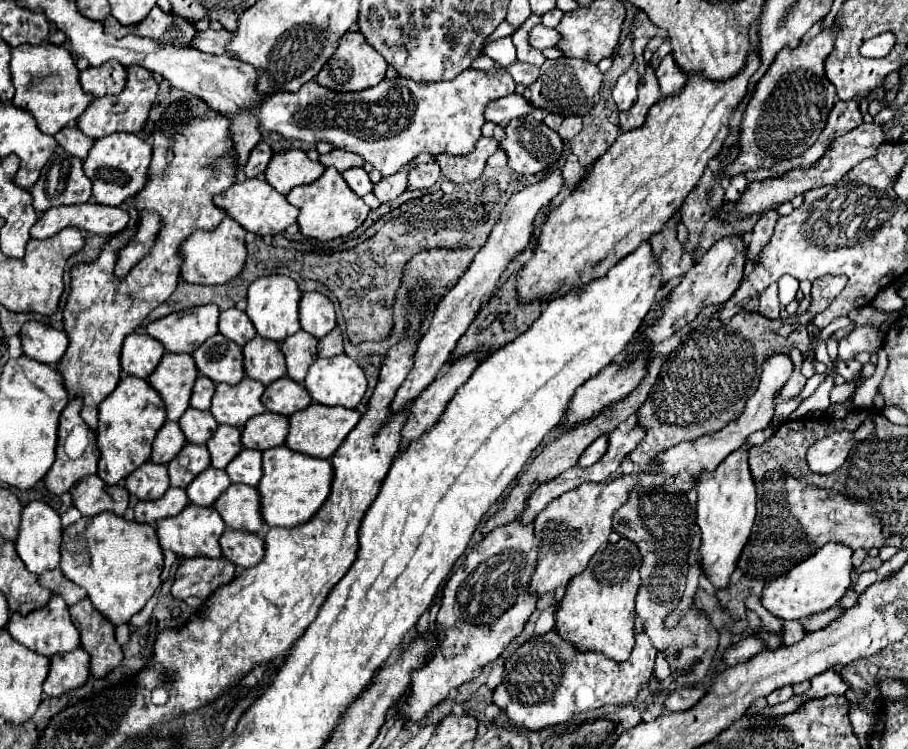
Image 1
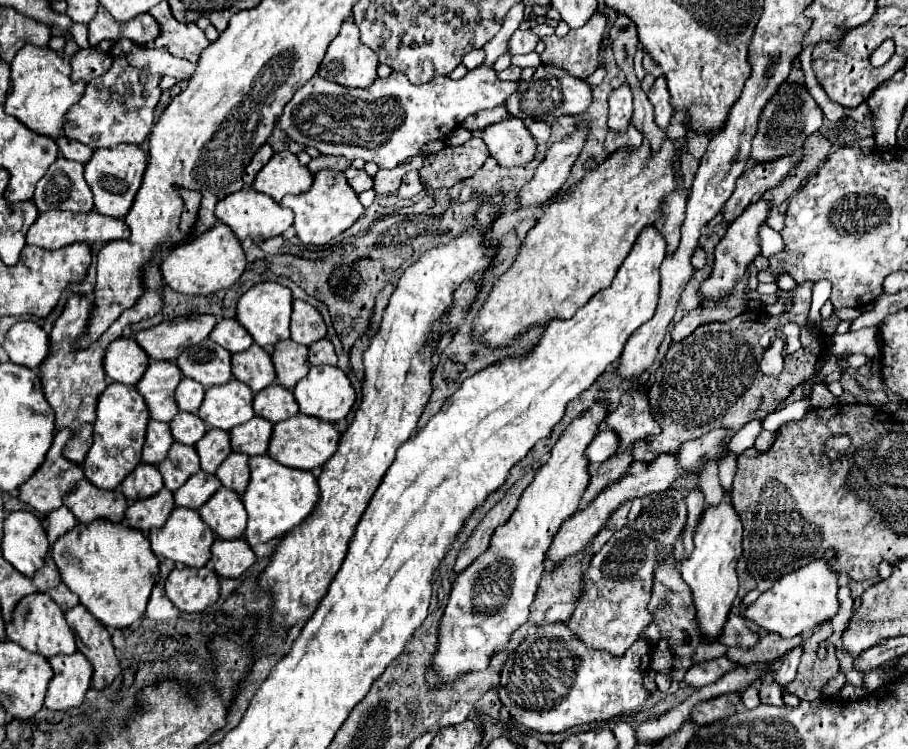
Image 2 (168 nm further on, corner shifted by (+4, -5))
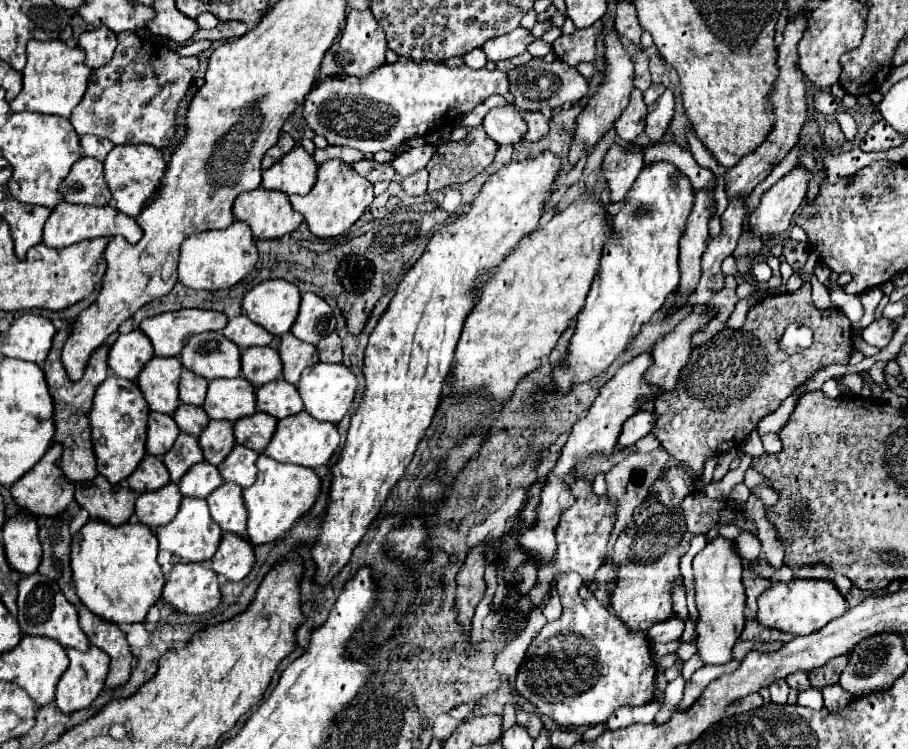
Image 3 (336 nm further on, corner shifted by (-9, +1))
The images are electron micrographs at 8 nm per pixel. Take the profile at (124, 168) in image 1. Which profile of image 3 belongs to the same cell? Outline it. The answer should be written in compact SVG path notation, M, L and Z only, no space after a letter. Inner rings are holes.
M116 145L104 161L104 175L112 191L112 199L116 207L130 217L138 217L144 205L154 199L154 195L160 189L164 173L166 161L162 157L162 151L150 145Z

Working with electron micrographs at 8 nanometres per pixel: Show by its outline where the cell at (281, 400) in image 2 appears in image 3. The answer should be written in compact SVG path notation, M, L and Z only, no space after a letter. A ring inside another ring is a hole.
M276 379L256 391L256 409L272 417L284 419L288 415L300 413L304 409L304 403L294 385L284 379Z

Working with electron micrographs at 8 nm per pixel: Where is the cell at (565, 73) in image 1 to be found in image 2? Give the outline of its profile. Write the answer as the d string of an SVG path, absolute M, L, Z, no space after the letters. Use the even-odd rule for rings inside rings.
M539 65L533 77L529 81L523 81L521 91L515 91L507 99L507 111L511 113L511 117L519 117L527 123L533 123L533 121L551 123L561 115L581 115L591 105L591 91L593 89L587 81L573 77L563 69Z

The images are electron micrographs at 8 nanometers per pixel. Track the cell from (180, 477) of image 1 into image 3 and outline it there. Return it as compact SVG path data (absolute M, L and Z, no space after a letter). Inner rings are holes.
M180 433L178 439L174 441L172 449L162 457L170 477L174 483L178 483L178 479L194 465L204 461L202 457L202 449L198 445L198 439L188 435L188 433Z

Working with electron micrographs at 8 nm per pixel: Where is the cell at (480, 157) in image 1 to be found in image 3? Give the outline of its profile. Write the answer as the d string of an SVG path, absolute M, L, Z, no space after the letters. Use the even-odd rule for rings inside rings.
M482 127L468 129L466 139L462 139L462 141L452 141L452 143L442 145L436 151L436 155L430 159L430 163L426 165L426 169L430 173L430 177L428 177L428 193L442 191L444 187L460 185L460 183L466 183L466 181L474 179L478 173L482 173L494 161L496 149L498 149L496 141L492 141Z

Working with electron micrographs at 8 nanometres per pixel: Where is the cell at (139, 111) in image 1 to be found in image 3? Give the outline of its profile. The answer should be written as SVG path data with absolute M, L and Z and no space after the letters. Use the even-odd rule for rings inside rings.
M118 33L118 49L114 51L114 57L110 65L104 65L102 69L94 69L90 73L88 91L84 93L80 105L72 111L70 123L76 129L78 135L98 135L106 137L116 145L152 145L152 147L166 147L176 131L176 111L180 101L186 97L196 71L198 71L198 57L180 57L170 47L140 39L136 33Z

